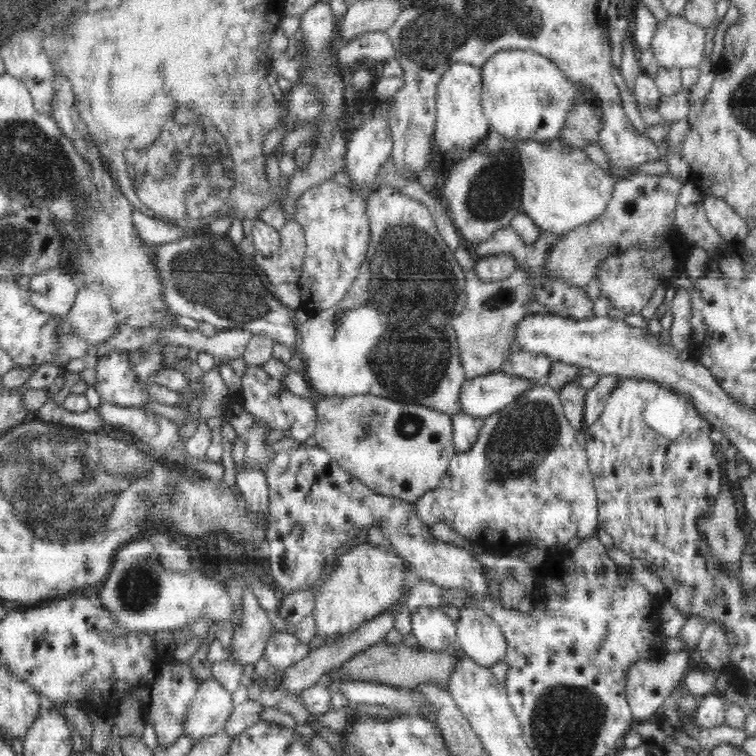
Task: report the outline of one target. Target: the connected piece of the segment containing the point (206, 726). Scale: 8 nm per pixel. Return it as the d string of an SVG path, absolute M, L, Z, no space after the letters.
M213 676L199 682L194 698L190 701L185 714L182 730L186 737L199 741L203 736L216 734L225 728L230 715L232 714L234 703L231 692L228 692Z

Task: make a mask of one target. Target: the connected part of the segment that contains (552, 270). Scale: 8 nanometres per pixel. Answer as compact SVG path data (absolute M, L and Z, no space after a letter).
M638 172L631 177L620 178L602 216L560 234L559 241L547 254L544 271L548 277L554 277L553 280L562 280L570 286L585 286L598 272L598 263L609 254L621 253L634 245L659 249L659 242L674 233L674 211L682 185L670 174Z

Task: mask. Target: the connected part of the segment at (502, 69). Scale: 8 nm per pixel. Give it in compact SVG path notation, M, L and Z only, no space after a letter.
M500 50L488 62L484 62L480 68L482 68L481 105L483 113L486 115L490 127L508 139L536 142L559 139L560 130L564 128L564 122L566 122L565 116L572 105L593 100L591 93L586 90L579 99L576 99L578 84L570 82L554 62L530 50Z

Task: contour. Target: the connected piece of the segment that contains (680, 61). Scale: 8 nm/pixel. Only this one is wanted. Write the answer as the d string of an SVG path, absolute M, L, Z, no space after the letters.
M683 16L670 17L659 24L651 42L651 52L660 68L699 68L705 58L706 30Z

